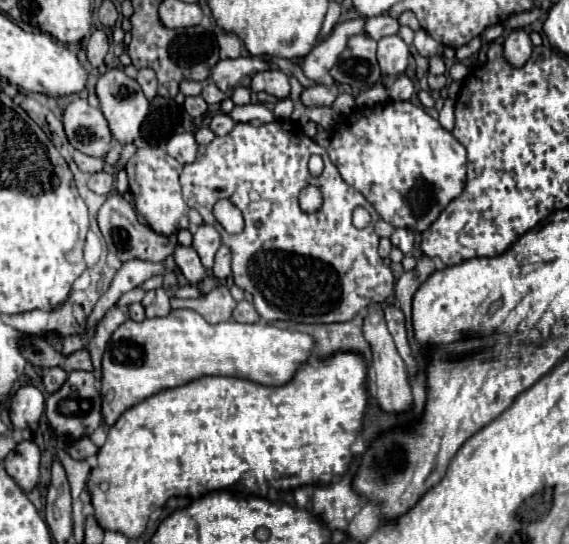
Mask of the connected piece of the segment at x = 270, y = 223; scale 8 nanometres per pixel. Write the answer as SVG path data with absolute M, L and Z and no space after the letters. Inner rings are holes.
M275 120L263 126L235 124L235 128L229 134L217 136L209 144L199 146L197 160L193 164L183 166L179 180L185 202L191 208L199 210L199 214L207 224L217 228L217 232L221 234L221 242L231 250L235 284L253 296L253 304L259 310L259 316L265 318L267 322L273 320L293 320L305 324L347 322L355 318L359 310L371 304L383 304L393 292L395 278L377 252L379 236L375 236L373 226L375 220L379 220L379 216L375 208L355 188L343 182L337 168L331 164L327 150L321 148L315 140L311 140L297 122ZM311 154L319 154L325 162L325 170L321 176L311 176L307 170L307 160ZM309 184L317 186L323 194L323 208L315 214L301 212L297 204L299 190ZM221 198L231 200L241 210L245 218L245 232L227 234L225 228L215 220L213 206ZM357 206L367 208L367 212L373 216L371 224L363 230L357 230L351 224L351 212ZM257 220L261 220L261 228L255 226Z

